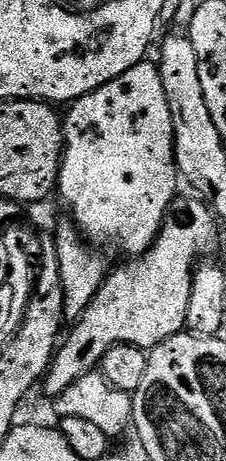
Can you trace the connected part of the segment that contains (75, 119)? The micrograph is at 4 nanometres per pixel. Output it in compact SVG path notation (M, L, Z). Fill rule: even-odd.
M141 62L130 66L126 74L118 74L106 86L86 94L82 98L71 101L72 108L63 117L64 126L64 157L60 163L60 182L58 185L58 196L64 199L64 204L69 208L71 219L77 228L89 241L105 240L108 244L117 244L124 252L136 252L132 254L143 254L148 251L149 246L156 241L156 235L164 220L168 216L168 209L172 207L172 201L177 199L176 180L178 184L178 173L176 171L176 142L174 140L174 122L170 116L170 102L166 102L166 90L162 90L162 78L160 69L155 63Z

